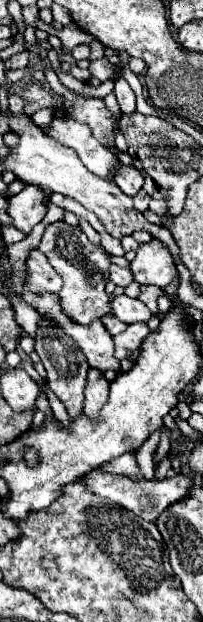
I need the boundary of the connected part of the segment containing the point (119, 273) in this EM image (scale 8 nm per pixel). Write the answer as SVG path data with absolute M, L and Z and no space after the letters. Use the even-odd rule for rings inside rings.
M112 264L112 266L110 266L110 280L112 280L116 286L128 286L128 284L130 284L130 270Z

